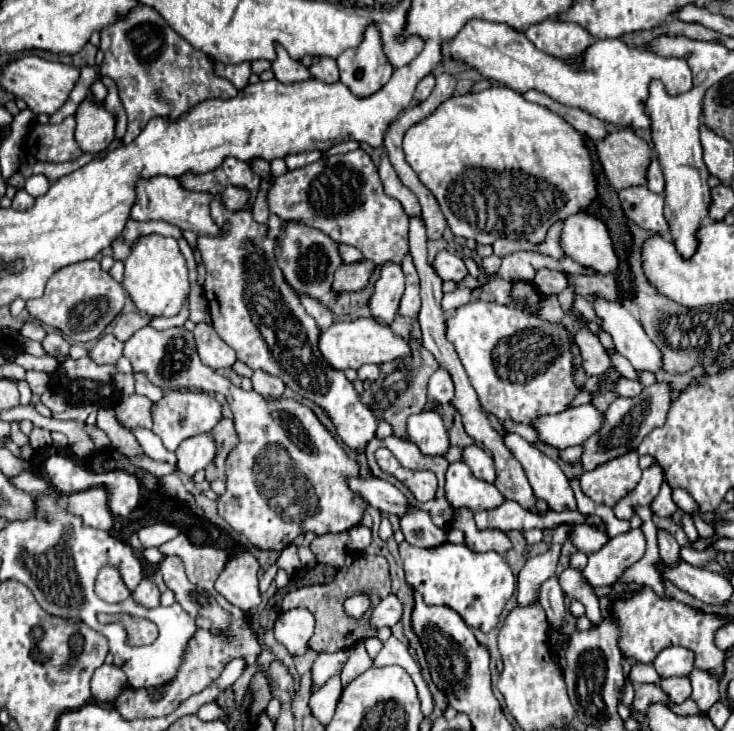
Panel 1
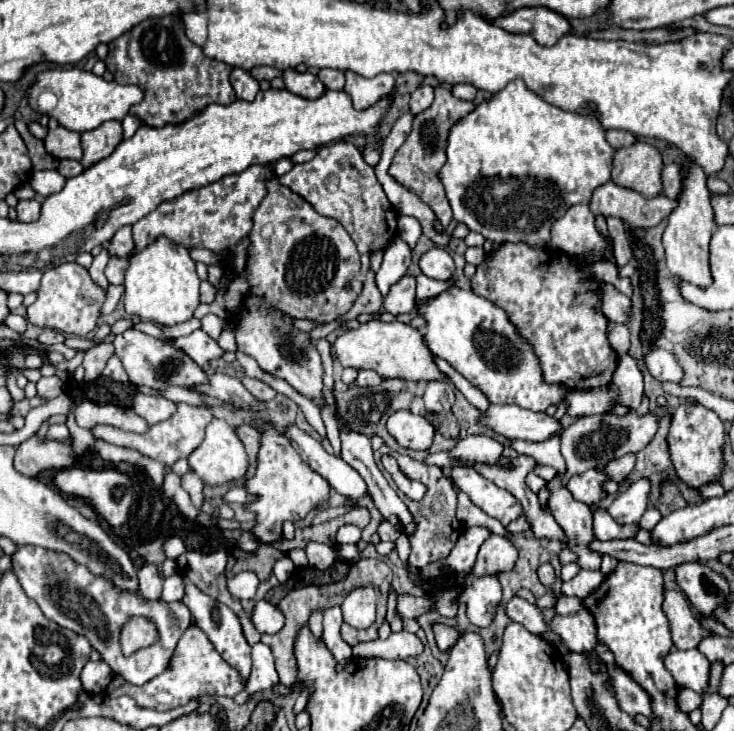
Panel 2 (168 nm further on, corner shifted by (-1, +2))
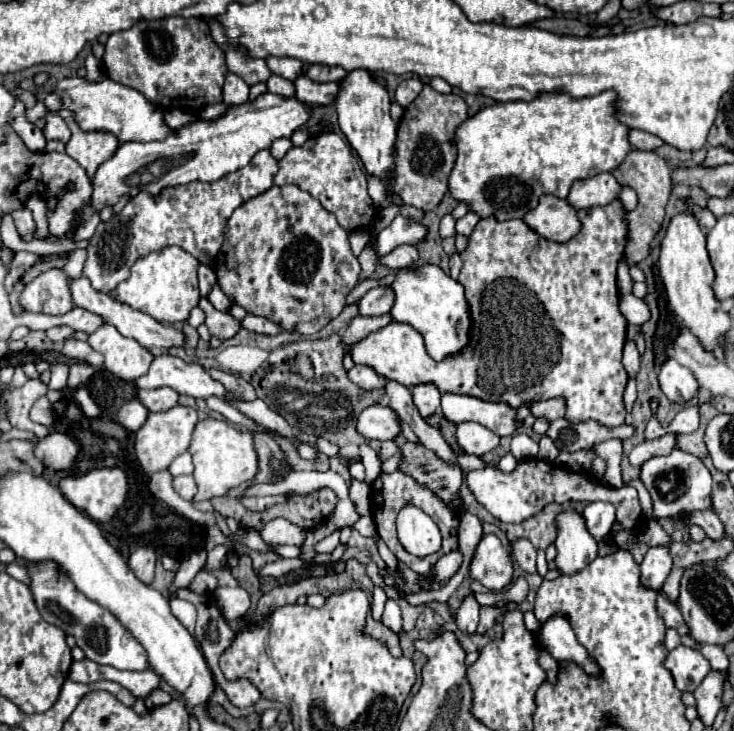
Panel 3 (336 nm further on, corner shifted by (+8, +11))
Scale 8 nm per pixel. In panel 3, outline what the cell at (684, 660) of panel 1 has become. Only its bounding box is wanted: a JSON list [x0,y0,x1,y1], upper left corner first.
[663,644,711,692]

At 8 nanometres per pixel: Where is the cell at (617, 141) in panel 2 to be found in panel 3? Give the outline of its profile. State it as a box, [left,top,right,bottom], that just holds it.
[629,130,663,150]

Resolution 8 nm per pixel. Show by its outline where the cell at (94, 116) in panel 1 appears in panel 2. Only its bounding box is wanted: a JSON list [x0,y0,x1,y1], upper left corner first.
[80,121,122,169]

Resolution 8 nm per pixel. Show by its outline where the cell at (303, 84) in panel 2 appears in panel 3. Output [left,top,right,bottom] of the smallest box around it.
[295,74,339,106]

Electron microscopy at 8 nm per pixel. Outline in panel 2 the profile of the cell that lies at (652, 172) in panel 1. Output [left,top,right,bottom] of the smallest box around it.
[662,165,682,199]

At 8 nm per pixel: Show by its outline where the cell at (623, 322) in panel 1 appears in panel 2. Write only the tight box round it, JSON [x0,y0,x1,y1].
[644,345,684,383]

